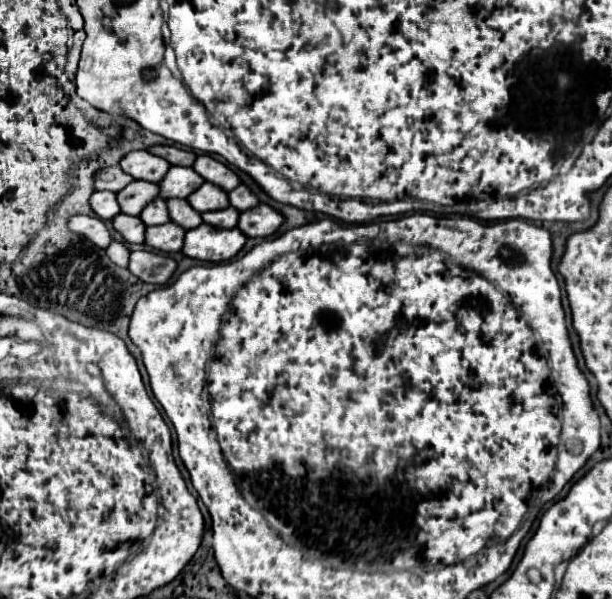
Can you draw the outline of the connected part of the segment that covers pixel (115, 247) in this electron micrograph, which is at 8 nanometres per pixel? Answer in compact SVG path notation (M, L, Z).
M112 242L108 248L106 248L106 256L116 264L116 266L122 266L126 268L128 264L128 248L122 244L122 242Z

